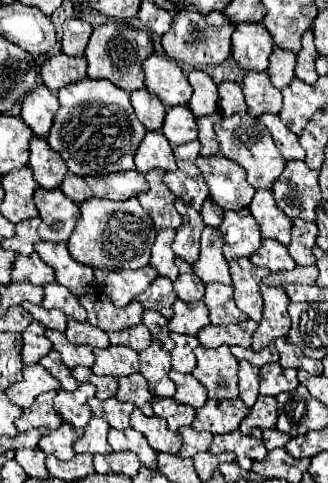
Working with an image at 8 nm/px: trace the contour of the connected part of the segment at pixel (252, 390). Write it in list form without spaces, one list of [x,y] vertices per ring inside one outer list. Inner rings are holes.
[[[240,361],[238,363],[238,391],[240,391],[240,399],[252,407],[258,399],[258,367]]]

